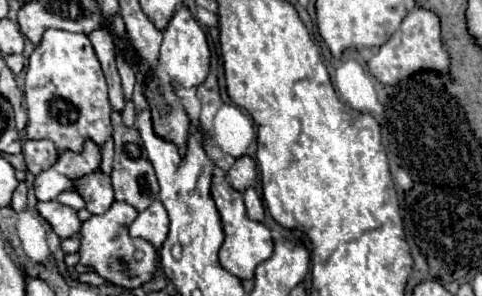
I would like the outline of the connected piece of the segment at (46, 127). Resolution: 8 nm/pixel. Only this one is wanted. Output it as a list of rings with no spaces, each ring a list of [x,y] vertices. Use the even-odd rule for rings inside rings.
[[[47,29],[41,45],[31,53],[25,75],[27,101],[27,139],[49,139],[57,147],[57,155],[65,151],[81,153],[85,141],[95,141],[103,149],[113,133],[111,105],[107,99],[107,81],[97,55],[85,35]]]

